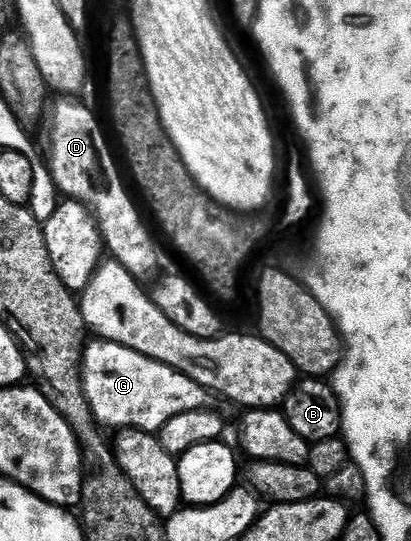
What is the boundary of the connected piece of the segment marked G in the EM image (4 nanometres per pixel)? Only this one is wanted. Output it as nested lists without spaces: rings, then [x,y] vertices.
[[[93,338],[86,343],[81,358],[81,381],[93,417],[106,429],[138,428],[140,432],[157,434],[176,415],[210,407],[211,393],[199,382],[191,382],[187,374],[179,374],[179,370],[171,370],[163,362],[155,362],[110,340]]]

